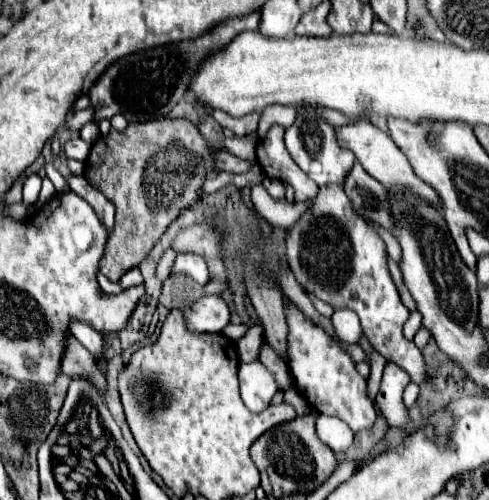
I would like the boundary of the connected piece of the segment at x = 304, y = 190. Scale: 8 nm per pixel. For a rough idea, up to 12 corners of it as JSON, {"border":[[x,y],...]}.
{"border":[[274,124],[258,142],[256,160],[268,177],[288,182],[296,202],[318,194],[284,146]]}

